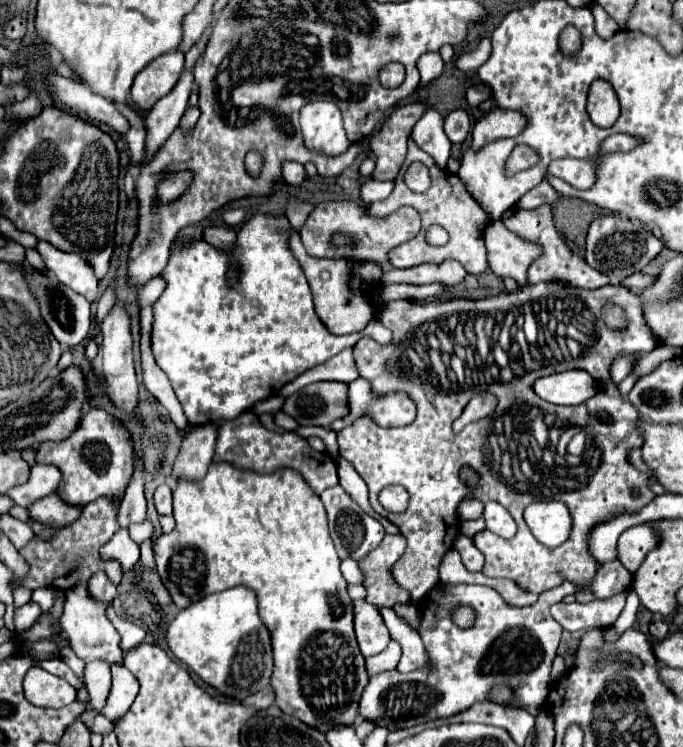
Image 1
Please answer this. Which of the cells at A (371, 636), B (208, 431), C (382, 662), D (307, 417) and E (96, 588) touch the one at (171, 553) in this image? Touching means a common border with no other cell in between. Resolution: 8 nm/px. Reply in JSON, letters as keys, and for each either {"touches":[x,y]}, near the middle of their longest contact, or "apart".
{"A":{"touches":[354,631]},"B":{"touches":[194,481]},"C":{"touches":[366,667]},"D":"apart","E":"apart"}

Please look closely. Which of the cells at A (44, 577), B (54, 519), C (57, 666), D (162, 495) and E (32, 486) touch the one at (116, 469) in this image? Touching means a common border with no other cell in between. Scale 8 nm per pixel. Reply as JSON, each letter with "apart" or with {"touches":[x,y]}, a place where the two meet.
{"A":{"touches":[100,498]},"B":{"touches":[67,502]},"C":"apart","D":"apart","E":{"touches":[57,468]}}

